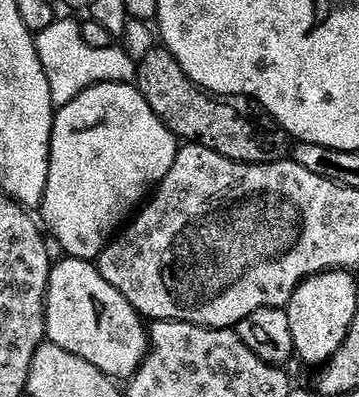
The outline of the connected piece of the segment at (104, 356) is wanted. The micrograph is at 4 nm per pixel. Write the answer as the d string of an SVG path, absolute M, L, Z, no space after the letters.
M63 257L63 262L55 261L50 267L50 279L46 284L46 336L45 341L51 342L55 346L62 348L65 352L74 353L78 357L82 357L89 364L95 365L100 372L104 373L113 380L128 380L133 377L133 374L142 367L142 361L146 358L148 349L148 330L144 325L143 319L140 317L137 310L134 309L125 296L119 290L112 288L112 284L108 284L108 280L104 280L104 276L98 271L97 265L93 261L85 258Z

